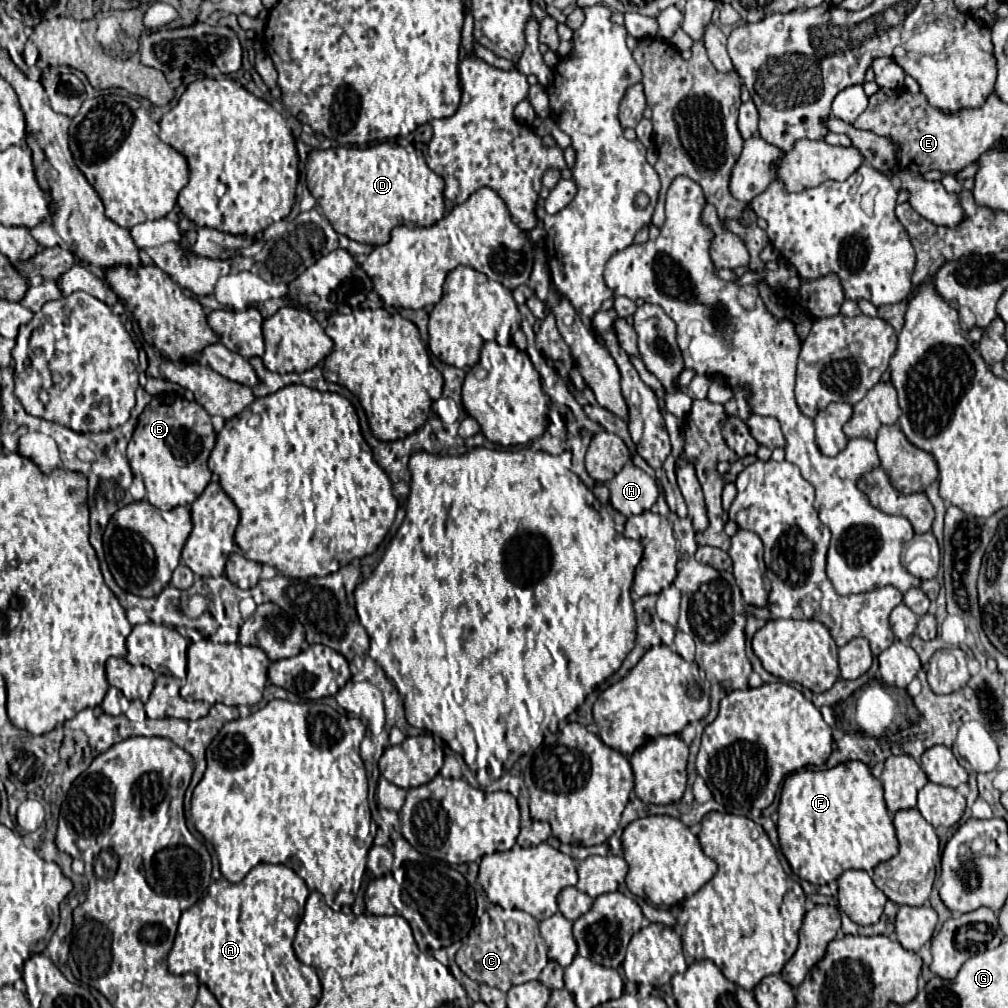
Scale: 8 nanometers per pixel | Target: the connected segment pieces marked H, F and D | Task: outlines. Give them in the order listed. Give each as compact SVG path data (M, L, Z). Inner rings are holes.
M632 463L624 465L624 469L606 485L610 489L612 507L626 517L650 511L658 499L656 481Z
M846 761L826 771L798 771L786 777L778 807L780 849L792 871L812 885L826 885L838 879L846 869L864 869L872 875L874 867L898 853L892 817L886 809L882 783L870 773L862 761Z
M378 143L372 147L332 147L328 151L312 149L306 166L306 185L318 199L316 209L330 219L332 227L358 241L370 245L384 245L390 241L390 231L398 225L414 223L418 227L430 227L444 217L444 179L436 175L422 155L422 151L408 151L396 143Z

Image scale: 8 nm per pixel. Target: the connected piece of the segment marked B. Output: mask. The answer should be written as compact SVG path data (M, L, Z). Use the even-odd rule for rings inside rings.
M178 395L154 397L138 419L138 427L128 443L128 461L134 477L142 477L146 499L160 511L190 505L210 483L208 457L216 443L208 411L196 401Z

